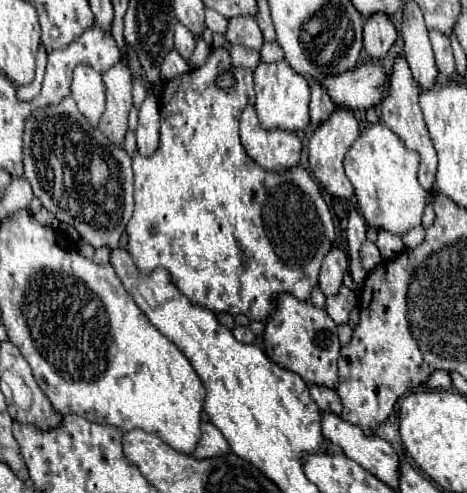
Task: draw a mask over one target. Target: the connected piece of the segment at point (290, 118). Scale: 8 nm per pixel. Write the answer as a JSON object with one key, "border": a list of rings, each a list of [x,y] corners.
{"border":[[[259,63],[255,69],[255,93],[257,93],[257,115],[261,127],[265,129],[285,129],[285,131],[303,131],[309,123],[309,85],[307,79],[293,73],[285,63]]]}

